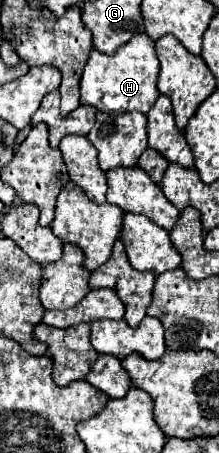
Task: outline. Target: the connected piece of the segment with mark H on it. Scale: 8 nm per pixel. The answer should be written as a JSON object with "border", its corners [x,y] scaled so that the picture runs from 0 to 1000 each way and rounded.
{"border":[[[658,75],[612,79],[594,93],[548,102],[511,124],[447,110],[411,115],[393,150],[365,177],[365,230],[429,234],[438,243],[516,254],[630,243],[667,252],[721,208],[721,128],[703,119],[703,93],[658,84]]]}

